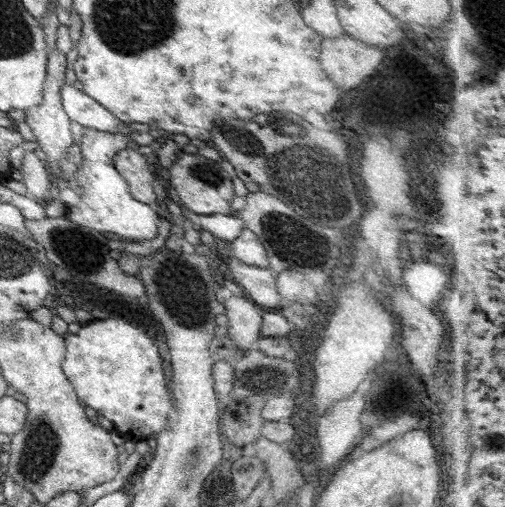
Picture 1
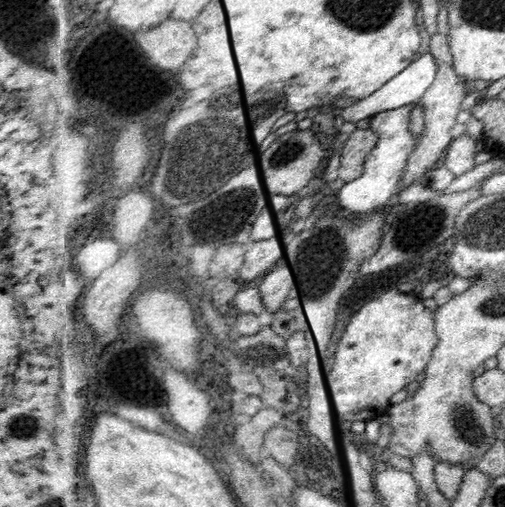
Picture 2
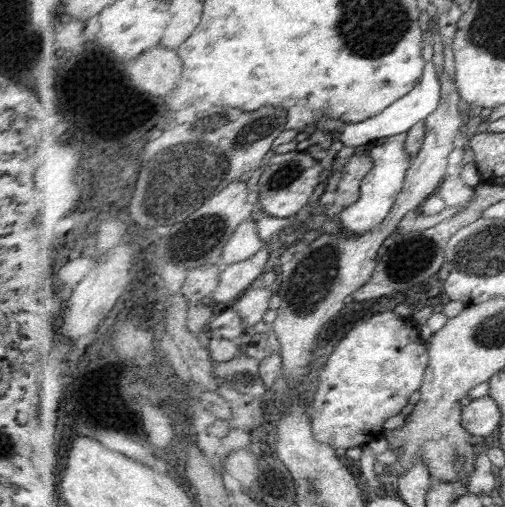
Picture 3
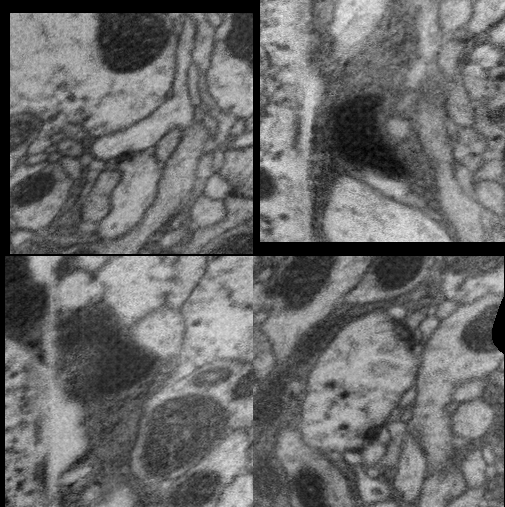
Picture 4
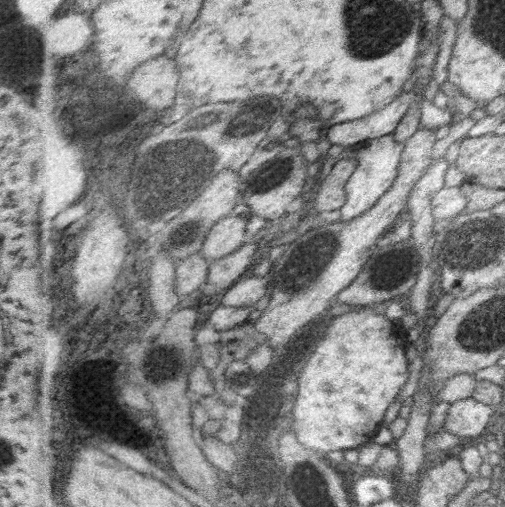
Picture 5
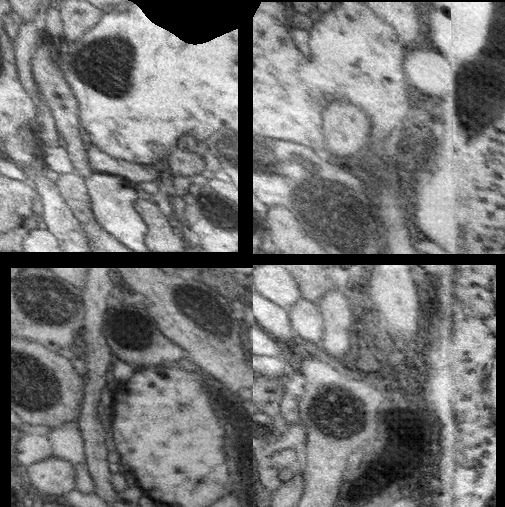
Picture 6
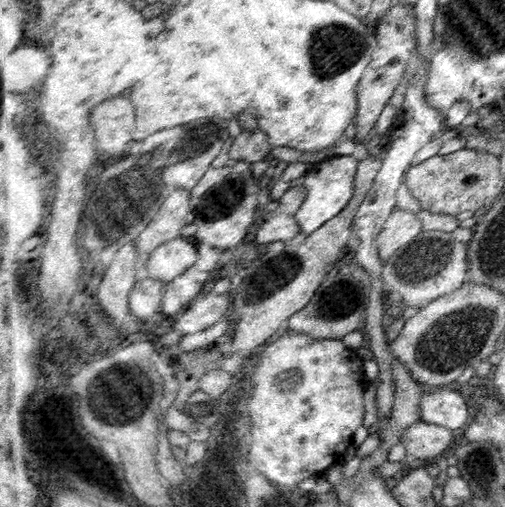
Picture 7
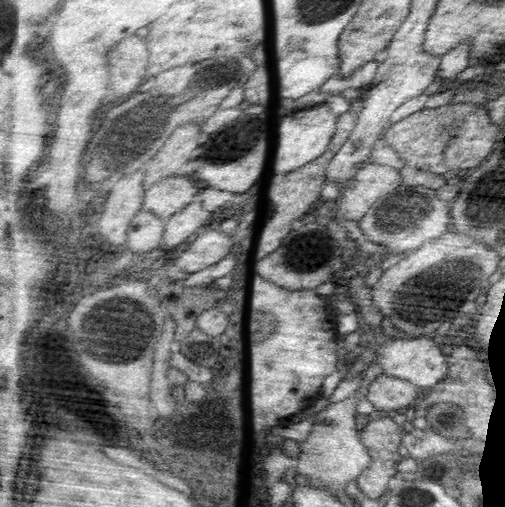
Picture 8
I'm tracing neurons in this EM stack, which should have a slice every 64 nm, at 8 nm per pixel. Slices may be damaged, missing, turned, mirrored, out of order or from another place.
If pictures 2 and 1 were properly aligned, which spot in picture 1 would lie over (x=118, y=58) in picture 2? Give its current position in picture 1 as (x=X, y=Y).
(x=400, y=79)

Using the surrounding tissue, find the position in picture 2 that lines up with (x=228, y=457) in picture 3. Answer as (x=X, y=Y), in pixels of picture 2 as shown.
(x=257, y=432)

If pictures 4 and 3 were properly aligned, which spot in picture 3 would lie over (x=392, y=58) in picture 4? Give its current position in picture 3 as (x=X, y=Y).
(x=133, y=324)

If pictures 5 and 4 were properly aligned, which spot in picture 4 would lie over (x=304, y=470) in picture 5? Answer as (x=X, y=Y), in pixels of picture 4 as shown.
(x=302, y=472)

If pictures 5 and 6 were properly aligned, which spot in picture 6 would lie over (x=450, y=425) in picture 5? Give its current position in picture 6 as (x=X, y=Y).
(x=64, y=483)

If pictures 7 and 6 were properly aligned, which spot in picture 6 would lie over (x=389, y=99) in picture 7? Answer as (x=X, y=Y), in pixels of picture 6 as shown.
(x=53, y=118)

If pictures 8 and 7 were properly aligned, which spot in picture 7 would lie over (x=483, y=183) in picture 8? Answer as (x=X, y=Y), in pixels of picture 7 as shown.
(x=491, y=224)

